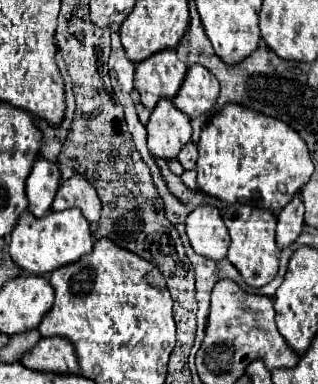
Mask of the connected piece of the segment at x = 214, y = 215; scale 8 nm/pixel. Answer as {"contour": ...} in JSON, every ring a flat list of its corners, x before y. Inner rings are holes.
{"contour":[[200,205,186,217,186,233,194,251,202,257,222,261,228,253,230,237,218,207]]}

